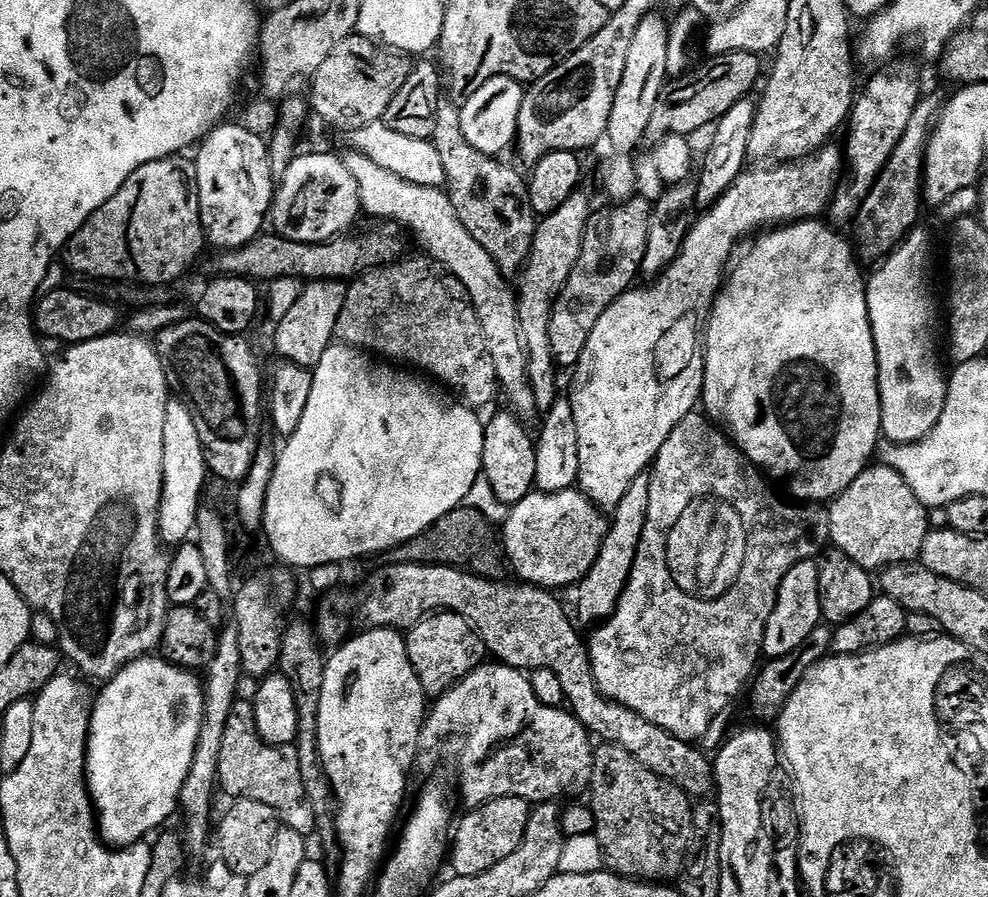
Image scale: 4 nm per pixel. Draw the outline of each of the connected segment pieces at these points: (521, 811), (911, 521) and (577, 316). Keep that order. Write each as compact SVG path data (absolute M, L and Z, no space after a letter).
M503 796L465 813L460 825L457 828L455 825L454 835L450 840L451 871L458 876L477 876L518 850L518 846L524 841L532 808L527 800L517 796Z
M869 466L839 496L835 497L826 508L826 532L833 540L835 551L848 556L854 563L869 570L883 570L890 564L907 564L919 557L924 540L928 537L929 513L920 499L910 490L910 486L892 468Z
M633 198L610 207L589 215L578 262L552 306L548 327L550 350L561 369L575 369L578 358L582 358L582 350L586 350L590 330L598 326L598 318L606 314L608 307L622 293L633 287L632 279L640 276L652 221L653 201Z

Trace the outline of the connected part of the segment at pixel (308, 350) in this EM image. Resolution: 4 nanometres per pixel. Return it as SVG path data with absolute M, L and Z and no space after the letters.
M318 280L309 283L290 312L280 319L276 327L276 352L281 361L315 369L330 345L334 342L338 314L342 314L345 285L338 280Z

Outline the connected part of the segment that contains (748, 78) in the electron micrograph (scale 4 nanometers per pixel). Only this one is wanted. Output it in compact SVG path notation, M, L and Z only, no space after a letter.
M727 52L725 56L715 57L711 61L712 65L697 78L693 88L684 84L673 92L661 92L654 105L654 114L646 126L644 140L655 146L667 136L691 137L692 132L702 131L707 124L708 127L715 125L724 117L726 110L730 110L730 106L753 95L752 87L760 76L760 60L761 57L755 52Z

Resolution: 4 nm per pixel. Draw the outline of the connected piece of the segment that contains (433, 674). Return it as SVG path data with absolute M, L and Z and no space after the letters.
M441 610L423 618L425 620L417 619L407 629L408 657L414 666L414 674L418 674L418 682L425 697L439 698L459 680L464 680L475 668L485 663L486 649L470 622L466 622L466 618L458 614Z

